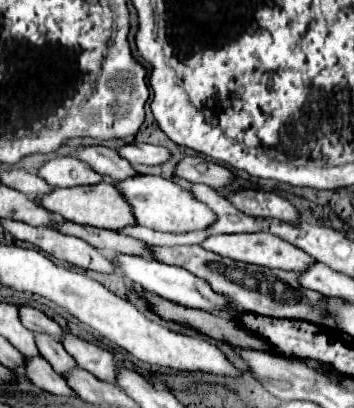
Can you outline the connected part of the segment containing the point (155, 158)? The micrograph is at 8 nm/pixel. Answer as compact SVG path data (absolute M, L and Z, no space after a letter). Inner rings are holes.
M123 144L117 148L117 154L129 164L163 164L169 158L169 150L153 144Z

